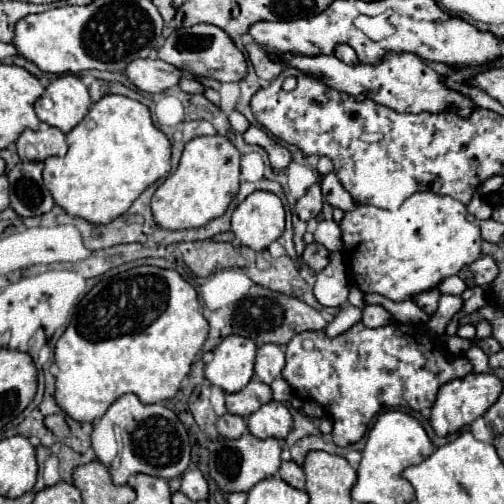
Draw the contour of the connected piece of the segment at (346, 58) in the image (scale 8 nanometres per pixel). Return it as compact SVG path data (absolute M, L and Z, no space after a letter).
M346 43L336 45L336 47L334 47L334 55L336 55L340 61L344 61L344 63L352 63L352 65L360 63L358 57L356 57L356 51L354 51L350 45L346 45Z

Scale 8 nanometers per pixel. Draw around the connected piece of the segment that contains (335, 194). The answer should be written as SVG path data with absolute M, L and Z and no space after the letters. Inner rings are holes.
M328 173L322 179L322 193L332 207L340 207L342 211L352 211L352 207L356 207L356 203L348 195L348 191L344 191L344 187L340 187L340 181L336 179L334 173Z

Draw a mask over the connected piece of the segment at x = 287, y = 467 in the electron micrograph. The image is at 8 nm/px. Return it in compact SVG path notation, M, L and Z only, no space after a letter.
M282 461L278 477L294 489L304 489L304 471L294 461Z

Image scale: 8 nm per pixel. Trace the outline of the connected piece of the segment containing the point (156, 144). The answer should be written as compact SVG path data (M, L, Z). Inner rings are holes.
M104 95L98 103L94 103L86 117L70 133L66 133L66 143L68 153L64 157L48 157L44 161L44 185L52 193L56 205L60 205L68 215L82 217L90 223L110 223L124 215L146 187L166 177L170 171L168 137L154 127L146 105L122 95Z

